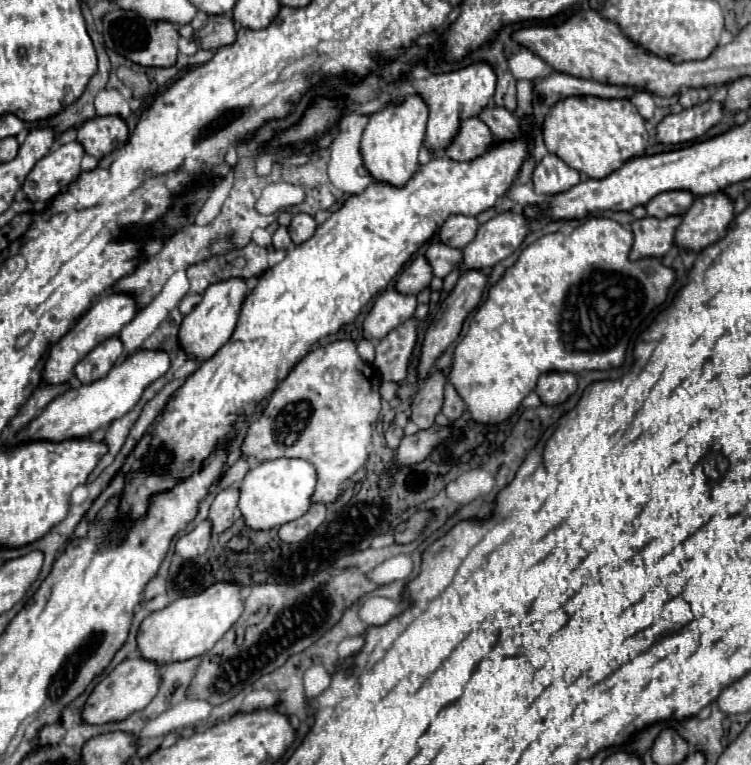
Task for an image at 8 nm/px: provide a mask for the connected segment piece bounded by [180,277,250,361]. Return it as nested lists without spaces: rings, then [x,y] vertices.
[[[242,277],[224,279],[224,281],[218,281],[218,283],[210,285],[206,289],[200,305],[196,305],[194,311],[190,315],[186,315],[184,321],[182,321],[182,327],[180,327],[180,343],[186,349],[186,353],[188,355],[194,355],[198,361],[206,361],[222,345],[226,345],[230,341],[234,329],[236,329],[242,303],[244,303],[244,299],[246,299],[248,293],[250,293],[248,283]]]

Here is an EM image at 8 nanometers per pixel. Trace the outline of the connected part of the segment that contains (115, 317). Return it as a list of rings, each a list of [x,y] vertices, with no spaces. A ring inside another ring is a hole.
[[[106,293],[98,299],[98,303],[94,303],[84,315],[82,319],[74,325],[72,331],[68,331],[52,349],[50,349],[50,357],[46,361],[46,369],[44,369],[44,381],[58,385],[70,379],[74,365],[88,355],[98,343],[102,343],[108,337],[114,337],[122,331],[124,325],[128,325],[138,313],[138,305],[134,295],[126,295],[126,293]]]

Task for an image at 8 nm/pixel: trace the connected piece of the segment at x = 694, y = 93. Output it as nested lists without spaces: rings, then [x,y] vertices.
[[[686,87],[680,91],[680,103],[682,107],[692,107],[692,105],[698,105],[698,103],[704,103],[710,99],[710,93],[708,93],[708,87],[698,87],[698,89],[692,89],[692,87]]]

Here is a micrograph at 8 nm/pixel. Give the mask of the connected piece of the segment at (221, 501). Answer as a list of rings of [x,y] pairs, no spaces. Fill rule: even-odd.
[[[224,489],[216,495],[212,507],[210,507],[210,521],[212,521],[212,529],[216,533],[226,531],[236,517],[236,509],[238,509],[238,489]]]

